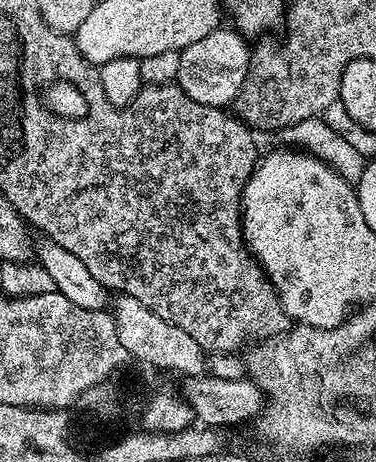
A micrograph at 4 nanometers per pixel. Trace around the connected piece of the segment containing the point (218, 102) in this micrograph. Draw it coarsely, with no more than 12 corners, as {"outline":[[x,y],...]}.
{"outline":[[218,26],[180,49],[175,83],[195,102],[230,105],[251,48]]}

